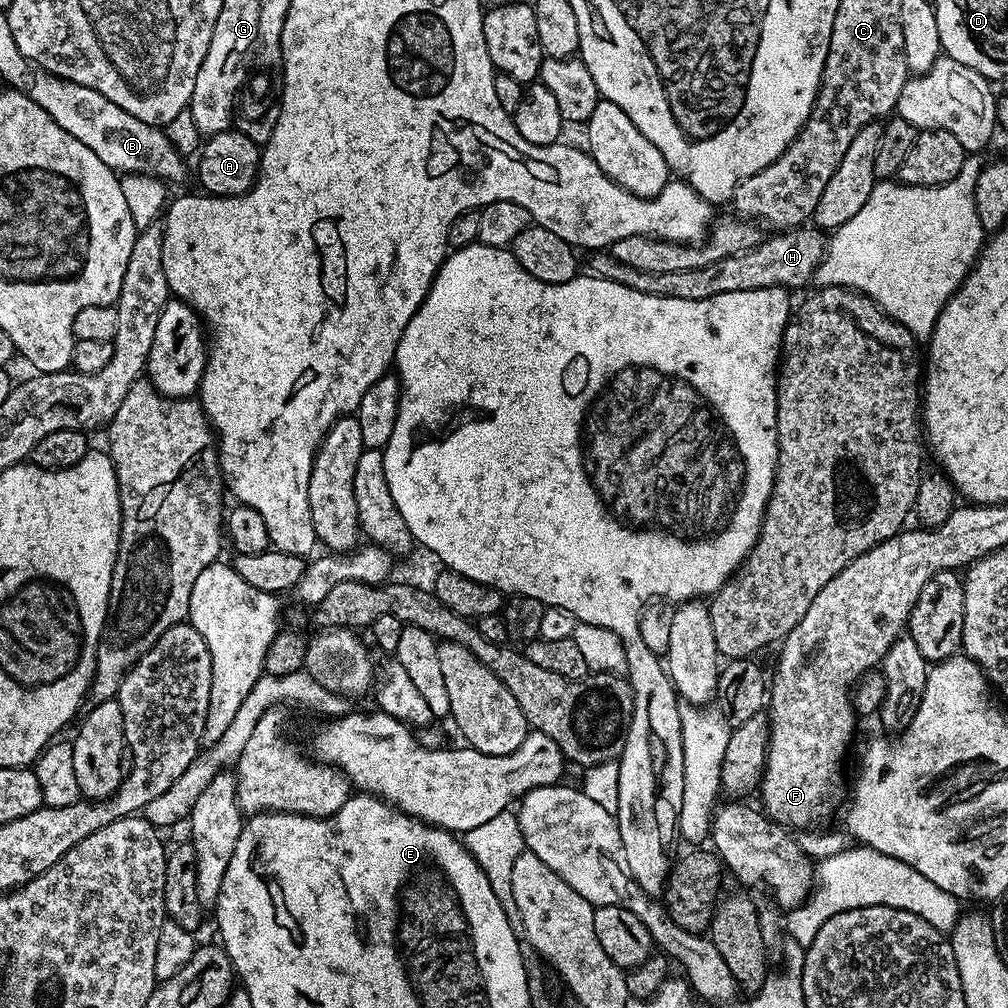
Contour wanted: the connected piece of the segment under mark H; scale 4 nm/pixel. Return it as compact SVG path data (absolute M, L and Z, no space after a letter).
M801 226L777 231L776 236L763 239L757 248L746 250L737 256L722 258L694 270L669 270L666 274L646 274L634 270L634 266L622 266L607 251L600 250L588 260L591 275L601 276L604 280L613 280L627 288L633 288L646 294L665 296L666 298L686 298L701 300L714 298L714 294L734 294L734 290L758 290L759 288L786 288L795 290L803 284L812 284L818 266L824 261L826 236L815 226Z

